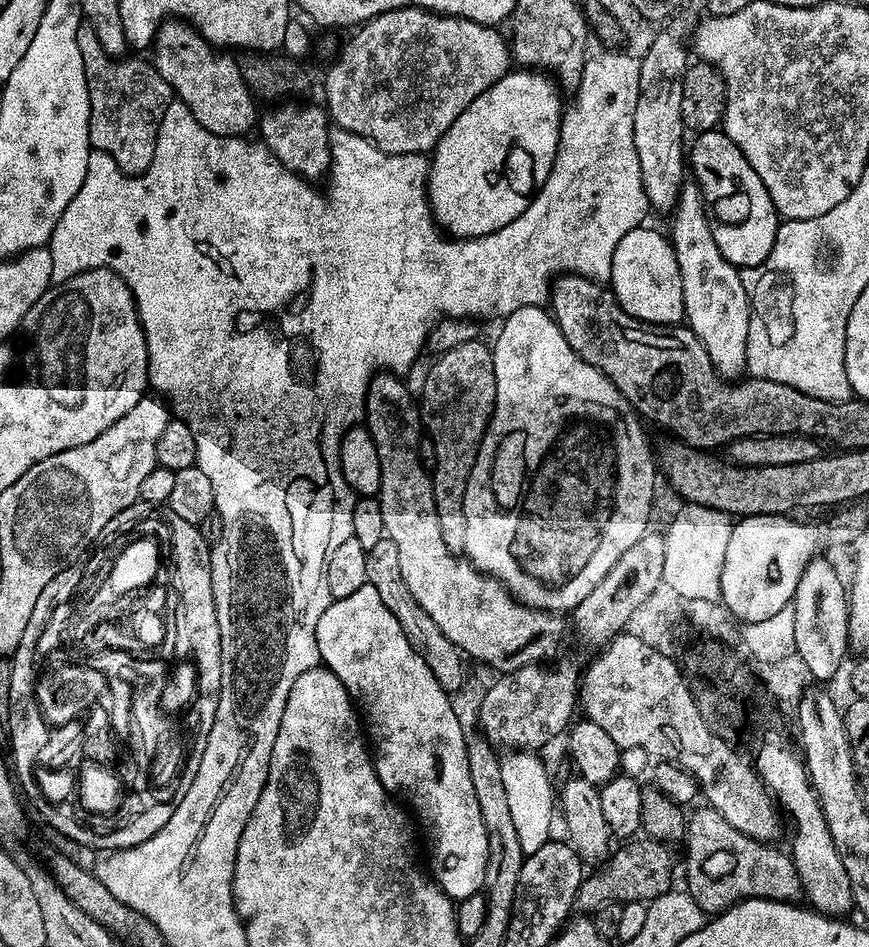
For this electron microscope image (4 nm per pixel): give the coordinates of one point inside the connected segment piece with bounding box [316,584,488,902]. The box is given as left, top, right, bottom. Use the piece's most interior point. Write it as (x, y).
(418, 743)

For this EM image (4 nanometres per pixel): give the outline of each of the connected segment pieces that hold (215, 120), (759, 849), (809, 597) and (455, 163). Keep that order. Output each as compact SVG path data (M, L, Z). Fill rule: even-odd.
M175 18L165 20L156 30L155 52L154 67L158 70L158 74L162 74L162 78L166 78L166 82L172 87L175 99L181 100L190 110L190 114L194 114L194 118L198 118L198 122L202 126L206 126L206 130L219 136L247 137L251 133L248 131L251 128L253 131L257 127L258 111L256 112L256 107L258 104L242 78L239 63L228 57L231 55L217 54L213 45L209 44L191 24Z
M701 806L686 820L688 844L688 884L686 890L702 906L706 914L719 914L744 900L782 900L796 902L801 899L800 879L791 855L772 842L755 840L742 830L734 830L722 814L713 808Z
M813 558L798 578L798 590L792 595L794 610L795 654L805 663L809 677L816 682L828 682L840 668L844 655L850 652L848 642L848 597L846 584L840 581L836 568L824 558Z
M512 70L507 76L503 76L493 88L486 90L478 98L474 98L474 102L470 102L470 106L466 106L466 110L462 110L462 114L454 118L450 130L442 134L442 138L431 153L428 170L428 201L432 207L432 216L449 237L457 240L475 240L477 236L485 236L494 230L502 230L502 226L514 222L514 218L518 218L518 214L522 214L522 210L530 206L530 202L536 196L536 191L546 182L550 174L550 166L554 162L554 154L558 150L558 134L564 109L559 94L561 95L555 81L545 73L536 70Z

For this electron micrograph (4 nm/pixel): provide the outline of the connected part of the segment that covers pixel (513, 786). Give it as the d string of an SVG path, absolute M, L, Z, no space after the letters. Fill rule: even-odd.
M512 750L501 759L502 786L506 789L506 802L510 805L510 819L518 834L525 857L541 849L550 840L552 832L552 812L554 816L554 788L548 777L548 768L532 750Z

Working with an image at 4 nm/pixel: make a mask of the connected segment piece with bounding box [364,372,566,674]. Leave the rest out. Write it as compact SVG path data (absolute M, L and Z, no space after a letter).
M382 372L372 377L372 384L368 387L368 401L364 403L364 411L366 413L366 427L374 438L374 446L378 446L378 462L382 468L382 482L380 483L379 502L382 510L382 522L384 523L384 535L390 541L394 542L394 547L398 550L398 559L402 566L402 579L405 580L406 586L410 586L410 594L414 594L414 602L418 602L418 606L422 606L422 610L426 610L426 614L430 614L430 618L434 622L434 626L438 626L438 630L442 630L442 634L446 638L450 638L450 642L454 642L454 646L459 648L465 657L473 656L476 660L481 660L484 664L489 664L492 668L497 668L497 673L513 672L519 668L525 668L527 664L538 664L548 662L552 655L559 650L564 644L564 624L566 628L566 620L563 615L546 612L538 608L530 608L527 604L521 604L495 576L485 574L476 569L467 558L460 554L453 554L450 550L446 550L446 542L442 542L442 534L438 531L438 510L434 506L434 494L432 493L432 477L420 465L418 458L418 446L420 445L420 437L422 435L422 421L418 411L417 401L408 393L408 388L403 384L399 375L391 372Z

